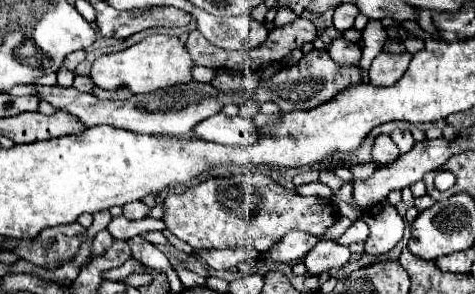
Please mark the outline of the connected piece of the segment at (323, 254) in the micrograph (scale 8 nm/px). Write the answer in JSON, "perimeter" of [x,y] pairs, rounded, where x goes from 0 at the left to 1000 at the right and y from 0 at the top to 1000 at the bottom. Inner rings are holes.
{"perimeter":[[[680,813],[642,867],[642,901],[651,929],[676,935],[680,922],[714,915],[735,888],[735,874],[739,874],[739,854],[731,840],[714,833],[701,813]]]}

